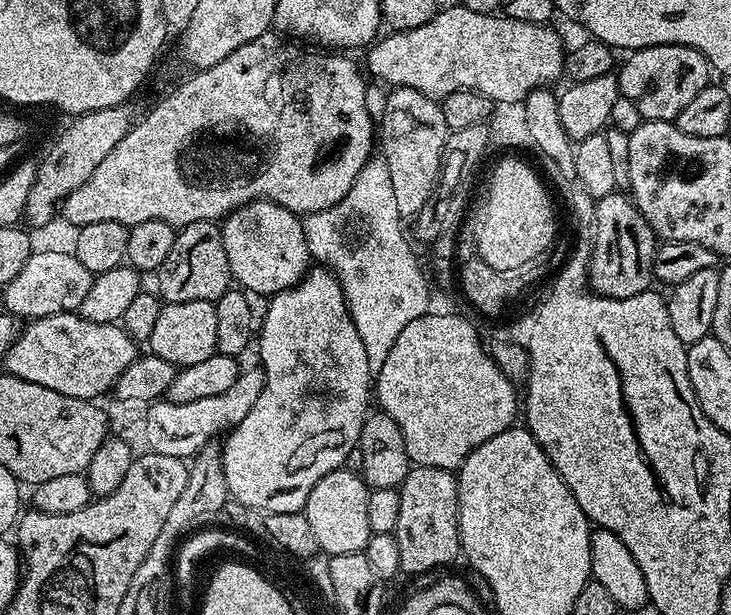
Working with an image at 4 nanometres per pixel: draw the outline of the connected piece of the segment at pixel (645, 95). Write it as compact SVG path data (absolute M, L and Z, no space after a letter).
M659 44L658 46L650 46L649 48L635 49L629 56L632 57L621 66L620 72L618 68L620 94L626 98L630 98L630 102L634 102L634 106L638 106L638 114L642 114L644 121L675 121L676 116L682 114L682 110L686 110L686 106L690 106L690 102L694 102L694 98L698 98L701 90L708 87L710 83L710 77L708 77L710 65L708 60L701 52L694 50L690 46Z

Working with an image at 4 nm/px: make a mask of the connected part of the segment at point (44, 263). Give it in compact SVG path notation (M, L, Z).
M33 251L18 277L12 279L3 289L5 311L22 320L33 320L62 312L73 313L79 309L82 299L86 298L93 279L94 274L86 270L86 266L71 251Z

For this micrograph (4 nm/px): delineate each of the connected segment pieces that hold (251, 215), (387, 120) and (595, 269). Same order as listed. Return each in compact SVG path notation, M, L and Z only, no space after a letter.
M251 200L240 208L234 209L224 217L220 230L222 242L226 246L226 258L230 262L233 281L249 293L271 298L276 293L293 288L308 273L310 257L306 246L306 234L301 217L269 200Z
M393 87L378 120L378 146L386 162L393 183L394 198L397 199L401 217L418 215L435 193L440 173L445 140L450 130L446 126L440 103L413 87Z
M617 190L606 194L596 202L596 226L591 241L592 255L587 257L586 271L589 289L597 296L605 296L615 300L634 298L634 294L642 294L653 287L652 267L656 257L658 237L650 226L650 222L646 222L646 218L640 213L635 200L629 198L623 191Z

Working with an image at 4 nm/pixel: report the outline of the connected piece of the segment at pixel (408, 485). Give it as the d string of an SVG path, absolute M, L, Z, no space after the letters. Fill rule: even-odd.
M421 464L409 467L398 489L398 526L394 533L402 557L401 573L428 572L461 555L457 479L457 473L446 468Z

